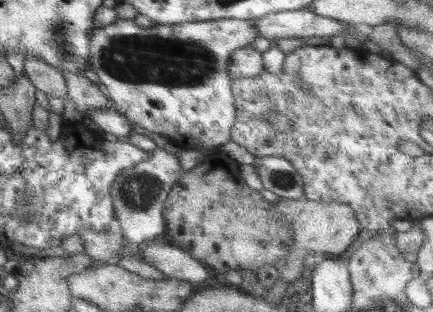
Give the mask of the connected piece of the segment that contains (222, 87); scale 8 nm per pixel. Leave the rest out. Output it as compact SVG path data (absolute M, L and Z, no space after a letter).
M225 18L225 19L216 19L216 20L207 20L203 22L185 22L185 23L178 23L178 24L157 24L155 23L154 26L151 27L142 27L137 24L135 24L134 20L125 20L125 19L117 19L115 22L111 23L111 25L93 30L93 34L91 34L91 42L89 42L89 66L91 71L95 72L95 75L97 75L97 79L99 79L99 83L101 88L107 93L108 98L111 99L111 101L115 101L115 105L119 107L119 113L126 117L126 119L130 122L130 124L137 124L139 127L155 134L163 135L167 138L169 138L173 144L175 143L177 146L179 146L181 149L185 148L196 148L196 145L201 146L201 148L212 148L216 146L222 146L225 143L230 141L230 132L233 128L237 111L235 109L235 96L233 96L233 92L231 91L231 83L232 80L229 78L229 70L227 70L227 67L229 67L229 63L231 63L231 53L233 51L237 51L237 49L243 49L243 47L251 46L251 43L255 41L259 37L259 32L257 32L257 28L255 28L255 24L253 22L249 22L249 20L246 19L237 19L237 18Z

